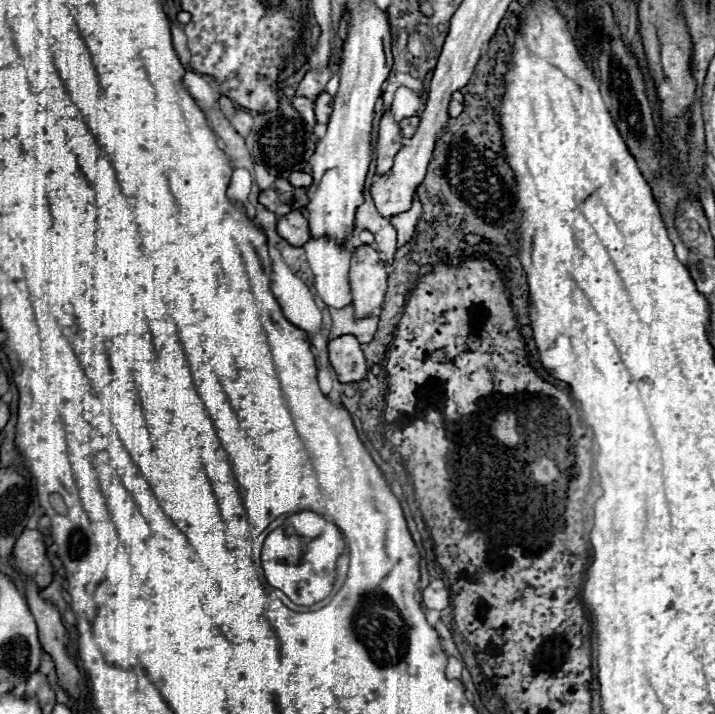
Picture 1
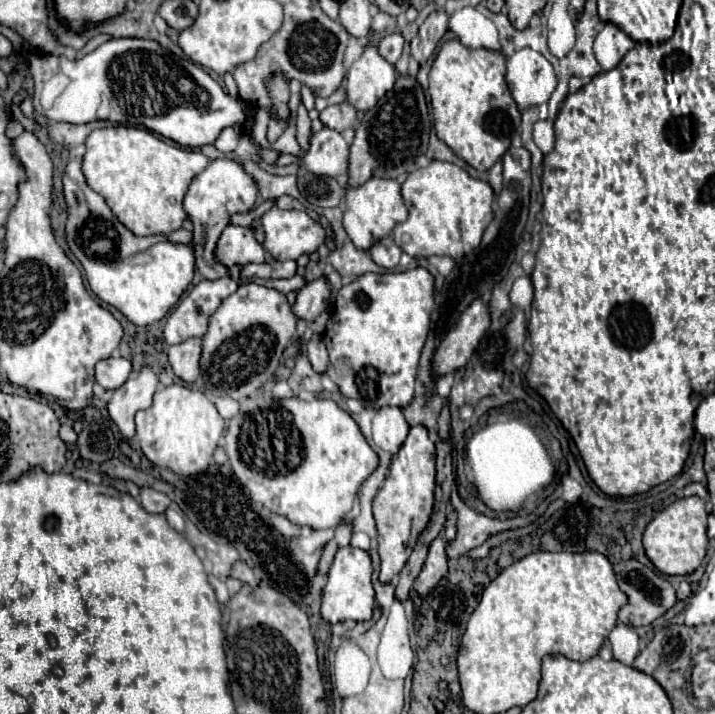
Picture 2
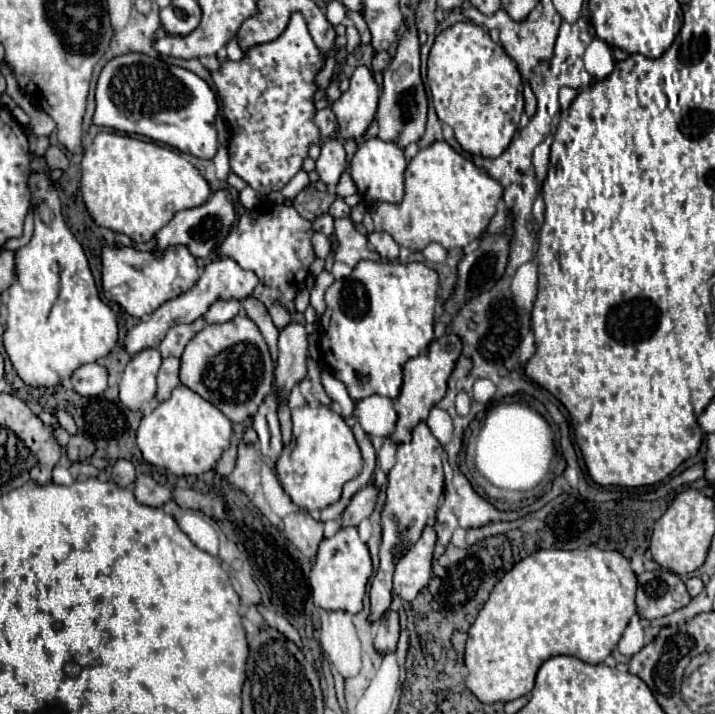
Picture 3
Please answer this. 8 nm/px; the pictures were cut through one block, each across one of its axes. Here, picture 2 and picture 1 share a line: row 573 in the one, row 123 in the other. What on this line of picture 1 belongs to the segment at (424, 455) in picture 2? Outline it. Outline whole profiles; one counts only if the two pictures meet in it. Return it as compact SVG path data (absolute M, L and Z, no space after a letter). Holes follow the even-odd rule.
M386 110L386 114L380 120L380 132L376 142L376 170L378 174L384 174L392 168L394 156L402 148L402 132L400 124L394 120L394 114Z

